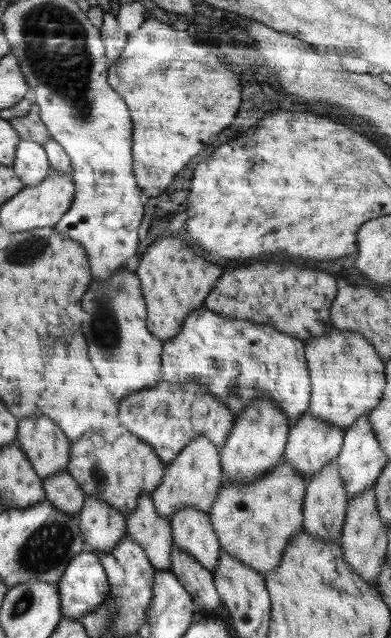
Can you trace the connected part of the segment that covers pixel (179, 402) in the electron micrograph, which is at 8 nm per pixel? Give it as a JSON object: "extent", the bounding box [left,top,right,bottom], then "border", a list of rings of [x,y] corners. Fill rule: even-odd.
{"extent":[119,381,235,469],"border":[[[161,381],[149,390],[122,397],[119,419],[129,432],[153,448],[166,469],[194,436],[205,435],[213,445],[222,447],[233,428],[235,418],[224,402],[197,382],[171,385]]]}

